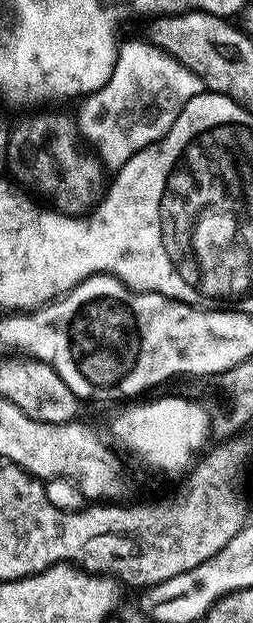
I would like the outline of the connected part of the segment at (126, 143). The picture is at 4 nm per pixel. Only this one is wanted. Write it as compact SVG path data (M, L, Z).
M148 40L142 42L129 42L120 47L117 63L113 74L103 84L101 90L88 95L80 103L81 111L75 114L75 126L80 137L85 138L93 145L92 153L99 159L102 167L110 171L117 171L120 166L127 164L131 156L135 156L143 148L147 148L152 142L157 142L175 124L179 112L195 96L203 93L203 85L195 72L188 70L178 59L173 58L165 50L153 45Z

